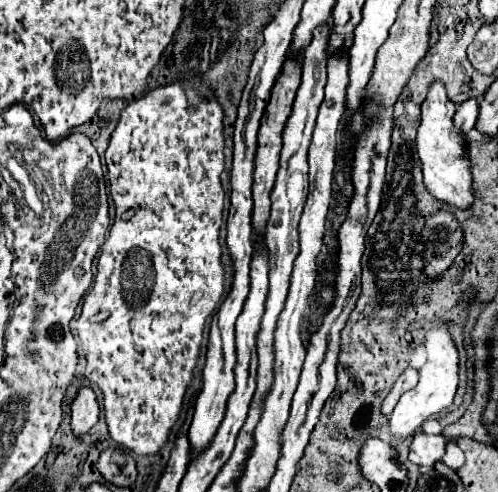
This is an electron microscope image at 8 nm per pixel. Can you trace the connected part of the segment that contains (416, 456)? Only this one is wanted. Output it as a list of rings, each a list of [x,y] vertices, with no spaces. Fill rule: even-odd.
[[[415,434],[413,442],[411,442],[411,452],[409,452],[409,460],[417,466],[433,466],[435,462],[439,462],[445,454],[445,446],[447,440],[445,436],[429,436],[429,434]]]

